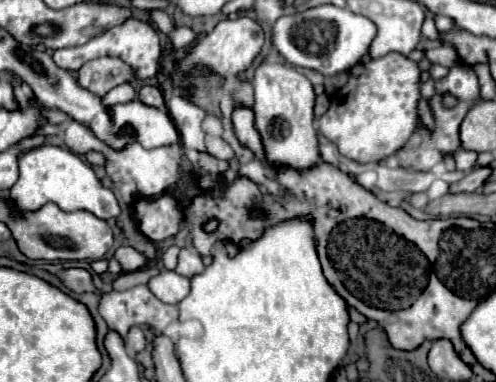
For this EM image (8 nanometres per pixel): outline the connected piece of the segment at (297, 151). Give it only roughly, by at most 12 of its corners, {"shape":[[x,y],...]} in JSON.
{"shape":[[263,62],[255,128],[273,172],[321,162],[305,74]]}

